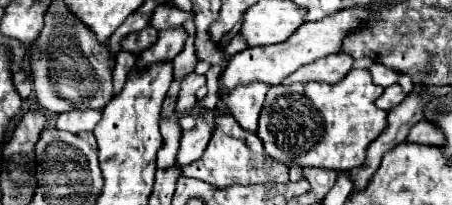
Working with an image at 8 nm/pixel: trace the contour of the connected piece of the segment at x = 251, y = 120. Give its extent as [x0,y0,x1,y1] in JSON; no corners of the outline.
[221,82,269,134]

